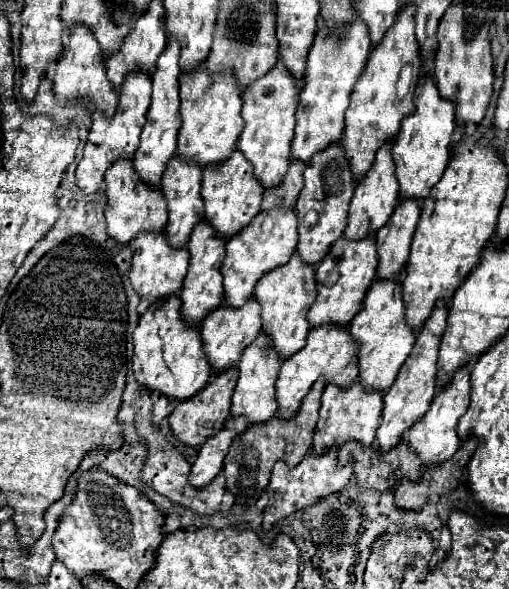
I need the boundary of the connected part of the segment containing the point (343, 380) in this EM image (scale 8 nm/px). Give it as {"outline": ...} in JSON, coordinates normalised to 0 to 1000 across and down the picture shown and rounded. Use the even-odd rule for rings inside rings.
{"outline":[[[627,552],[611,555],[603,582],[591,596],[576,599],[572,606],[556,610],[548,643],[544,643],[544,681],[548,681],[548,705],[552,708],[576,708],[587,694],[591,677],[607,667],[611,654],[635,637],[642,650],[662,650],[666,657],[682,657],[682,650],[694,650],[705,637],[705,586],[690,572],[682,555],[670,552]]]}

